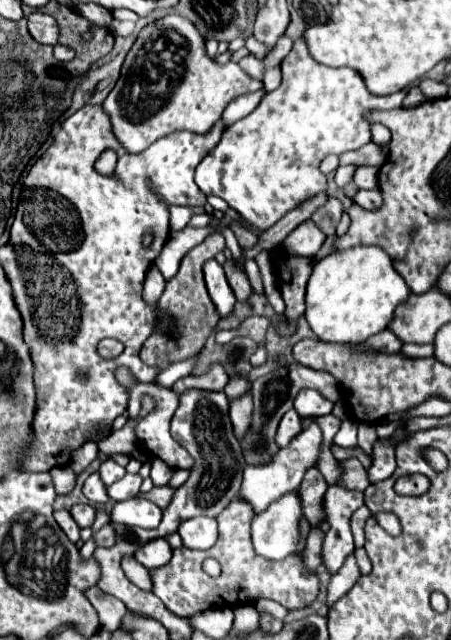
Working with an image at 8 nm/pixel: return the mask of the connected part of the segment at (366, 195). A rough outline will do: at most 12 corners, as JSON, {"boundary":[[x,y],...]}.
{"boundary":[[378,188],[362,189],[353,197],[369,211],[379,209],[383,199]]}

